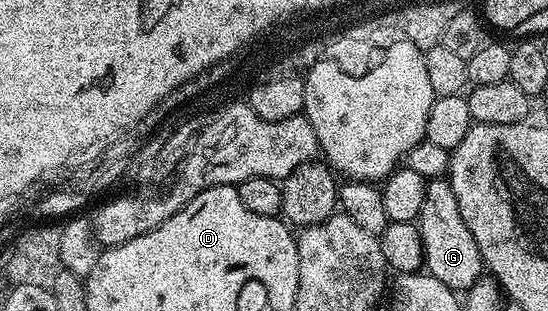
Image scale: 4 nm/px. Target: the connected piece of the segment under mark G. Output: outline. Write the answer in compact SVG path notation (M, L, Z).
M447 177L433 178L428 182L426 200L422 200L418 225L427 273L442 280L442 284L446 284L446 288L451 290L471 290L472 285L480 281L486 267L474 236L470 236L470 228L466 228L466 220L462 220L462 211L459 210L458 200L454 197L454 188L450 188Z

